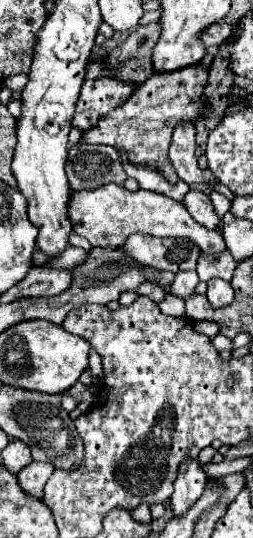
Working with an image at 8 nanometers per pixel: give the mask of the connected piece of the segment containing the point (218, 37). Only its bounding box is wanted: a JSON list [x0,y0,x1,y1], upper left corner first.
[200,22,232,50]

